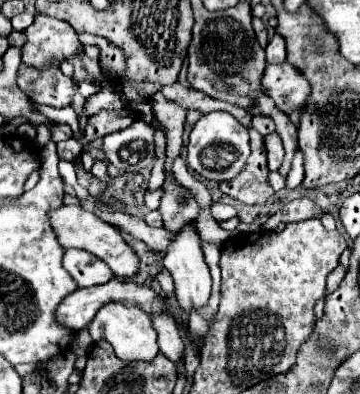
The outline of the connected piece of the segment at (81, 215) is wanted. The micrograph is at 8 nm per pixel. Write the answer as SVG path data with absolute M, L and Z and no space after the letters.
M63 205L59 209L51 209L49 221L51 221L51 227L55 229L57 241L59 241L59 245L63 249L77 247L77 249L85 249L85 251L93 253L95 257L105 261L111 267L111 271L115 275L119 275L119 277L137 273L139 257L131 251L129 245L125 245L119 231L113 225L109 225L105 221L99 221L99 217L95 217L93 213L87 213L83 207L79 207L79 205Z

